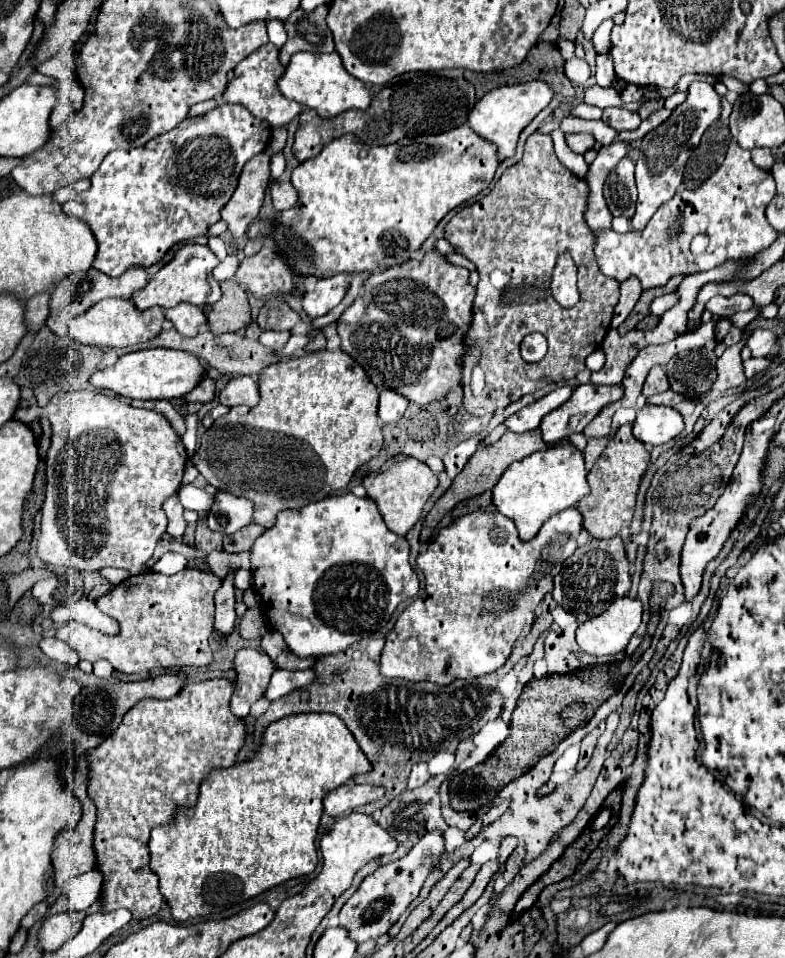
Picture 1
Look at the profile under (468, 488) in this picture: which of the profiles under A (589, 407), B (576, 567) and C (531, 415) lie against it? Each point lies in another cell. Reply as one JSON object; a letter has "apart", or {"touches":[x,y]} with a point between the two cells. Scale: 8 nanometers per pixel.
{"A":{"touches":[542,437]},"B":"apart","C":{"touches":[522,432]}}

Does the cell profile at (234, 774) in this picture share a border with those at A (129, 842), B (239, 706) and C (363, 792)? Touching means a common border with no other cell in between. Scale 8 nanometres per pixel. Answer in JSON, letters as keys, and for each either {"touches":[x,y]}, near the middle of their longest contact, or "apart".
{"A":{"touches":[166,824]},"B":"apart","C":{"touches":[328,793]}}

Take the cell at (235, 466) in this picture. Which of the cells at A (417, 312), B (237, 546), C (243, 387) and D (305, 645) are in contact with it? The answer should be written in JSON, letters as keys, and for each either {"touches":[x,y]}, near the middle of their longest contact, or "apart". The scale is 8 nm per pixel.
{"A":{"touches":[362,368]},"B":{"touches":[259,525]},"C":{"touches":[255,404]},"D":{"touches":[303,506]}}

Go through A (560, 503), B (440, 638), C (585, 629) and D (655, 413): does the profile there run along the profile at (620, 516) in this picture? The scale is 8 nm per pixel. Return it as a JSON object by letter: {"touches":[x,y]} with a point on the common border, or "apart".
{"A":{"touches":[588,491]},"B":{"touches":[581,515]},"C":"apart","D":{"touches":[634,436]}}

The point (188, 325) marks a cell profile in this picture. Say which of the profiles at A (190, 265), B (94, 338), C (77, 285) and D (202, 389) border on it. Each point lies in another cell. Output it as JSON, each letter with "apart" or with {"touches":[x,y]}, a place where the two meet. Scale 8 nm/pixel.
{"A":{"touches":[185,303]},"B":{"touches":[165,317]},"C":"apart","D":"apart"}

